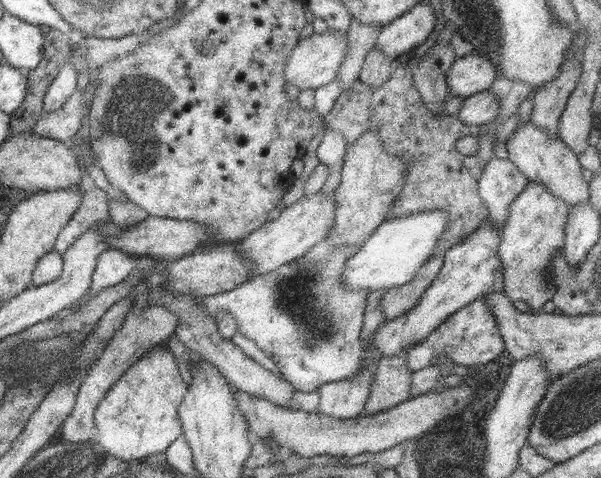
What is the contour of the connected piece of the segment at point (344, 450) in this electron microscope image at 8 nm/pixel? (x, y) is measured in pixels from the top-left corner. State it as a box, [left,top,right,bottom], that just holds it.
[233,383,472,458]

